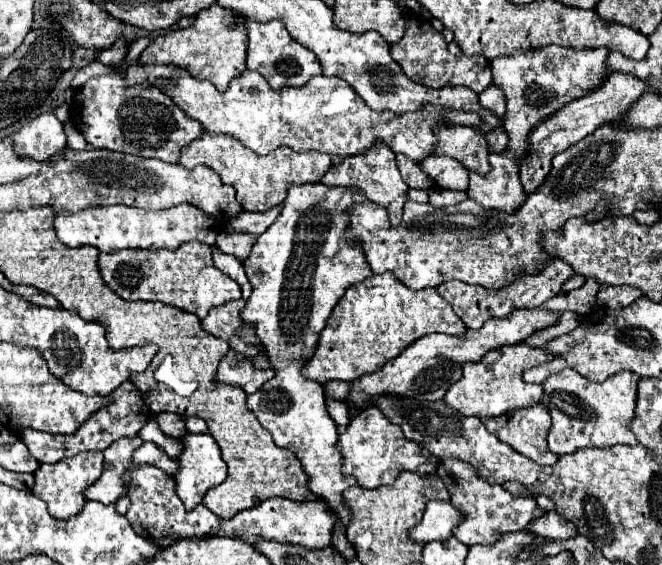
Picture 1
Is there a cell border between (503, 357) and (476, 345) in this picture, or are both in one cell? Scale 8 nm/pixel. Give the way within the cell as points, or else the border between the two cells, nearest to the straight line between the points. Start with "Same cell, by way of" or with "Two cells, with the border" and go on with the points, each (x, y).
Two cells, with the border (443, 399), (447, 390), (457, 380), (461, 379), (463, 366), (467, 362), (479, 362), (487, 352), (497, 348), (524, 343)

